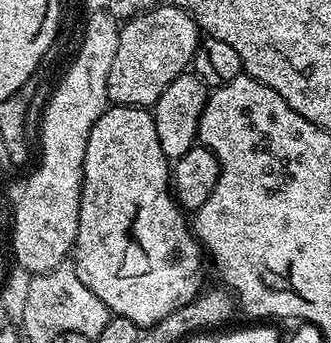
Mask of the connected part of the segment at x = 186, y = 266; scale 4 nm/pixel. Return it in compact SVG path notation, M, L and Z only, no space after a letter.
M111 105L100 115L97 123L93 123L93 131L89 131L89 143L85 147L79 230L73 250L73 264L81 283L85 283L85 287L89 287L93 291L93 295L97 295L97 299L101 299L101 303L105 303L105 307L112 315L129 319L134 325L140 327L156 325L161 319L165 319L165 315L173 315L173 311L177 311L177 307L185 307L185 303L189 303L205 289L205 284L203 285L205 250L189 224L188 214L175 200L175 194L171 188L171 170L172 166L168 162L165 151L161 151L161 142L157 140L154 116L146 108L138 105Z

